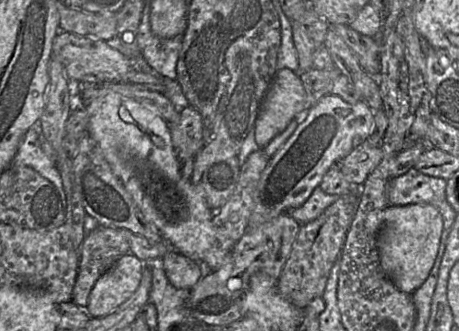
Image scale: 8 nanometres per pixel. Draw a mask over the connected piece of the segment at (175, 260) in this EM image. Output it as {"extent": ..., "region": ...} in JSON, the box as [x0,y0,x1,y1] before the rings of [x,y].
{"extent":[161,248,201,291],"region":[[[172,248],[161,259],[167,279],[177,289],[190,291],[201,278],[200,263]]]}

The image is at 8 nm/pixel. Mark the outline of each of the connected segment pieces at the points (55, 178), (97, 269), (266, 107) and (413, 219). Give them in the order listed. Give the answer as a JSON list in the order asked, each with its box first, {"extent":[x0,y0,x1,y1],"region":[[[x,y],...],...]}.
[{"extent":[11,124,65,209],"region":[[[37,124],[25,133],[11,165],[27,166],[48,180],[60,198],[65,209],[65,194],[62,187],[61,177],[55,164],[44,154],[39,146],[38,136],[40,127]]]},{"extent":[71,225,130,309],"region":[[[97,225],[95,229],[86,233],[79,251],[79,265],[76,281],[72,291],[71,302],[85,309],[89,294],[96,281],[108,271],[122,256],[130,253],[130,237],[128,230],[103,227]]]},{"extent":[253,69,307,148],"region":[[[289,69],[277,71],[253,126],[258,147],[264,148],[293,118],[303,116],[307,110],[300,77]]]},{"extent":[377,204,442,295],"region":[[[430,204],[389,205],[386,208],[377,240],[380,264],[400,291],[412,295],[425,282],[435,262],[442,231],[442,215]]]}]

